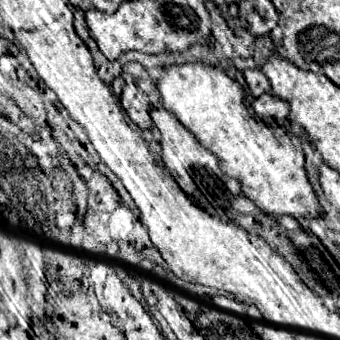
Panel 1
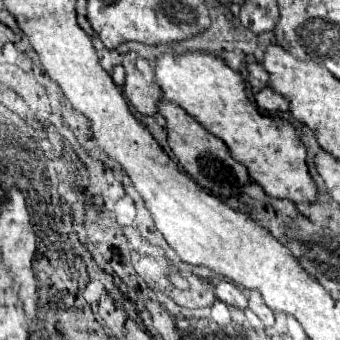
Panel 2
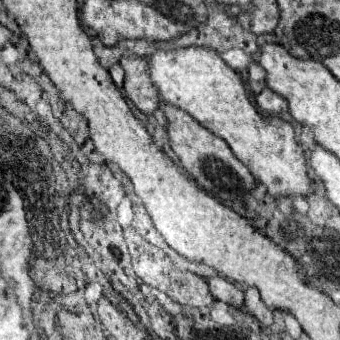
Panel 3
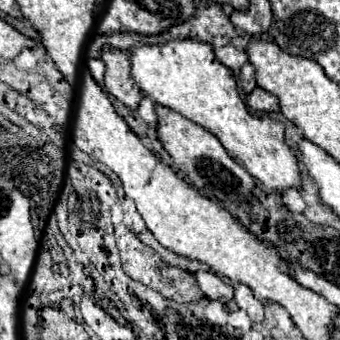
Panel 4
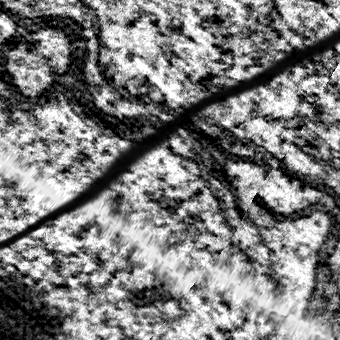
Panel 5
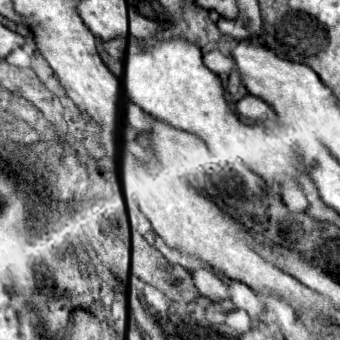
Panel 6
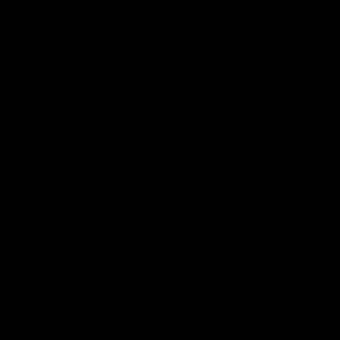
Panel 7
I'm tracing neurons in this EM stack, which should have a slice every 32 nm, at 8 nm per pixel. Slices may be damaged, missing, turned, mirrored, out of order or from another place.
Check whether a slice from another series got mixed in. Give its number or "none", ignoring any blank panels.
5

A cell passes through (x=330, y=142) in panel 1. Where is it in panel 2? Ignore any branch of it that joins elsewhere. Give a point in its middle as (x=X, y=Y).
(x=330, y=108)

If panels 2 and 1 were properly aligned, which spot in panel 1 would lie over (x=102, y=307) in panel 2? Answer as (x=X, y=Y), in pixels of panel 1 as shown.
(x=107, y=292)

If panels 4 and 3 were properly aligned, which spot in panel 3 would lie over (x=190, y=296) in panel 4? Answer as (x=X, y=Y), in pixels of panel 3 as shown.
(x=199, y=298)

